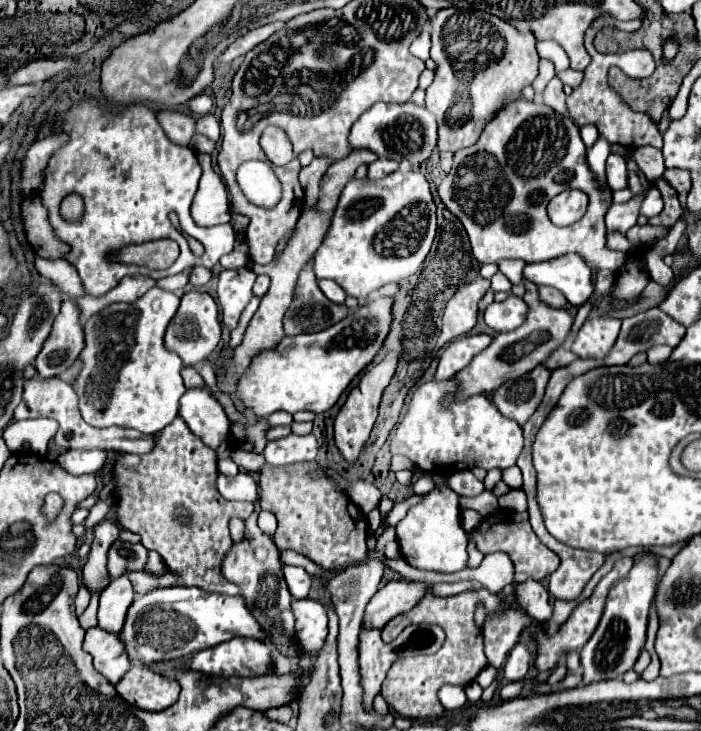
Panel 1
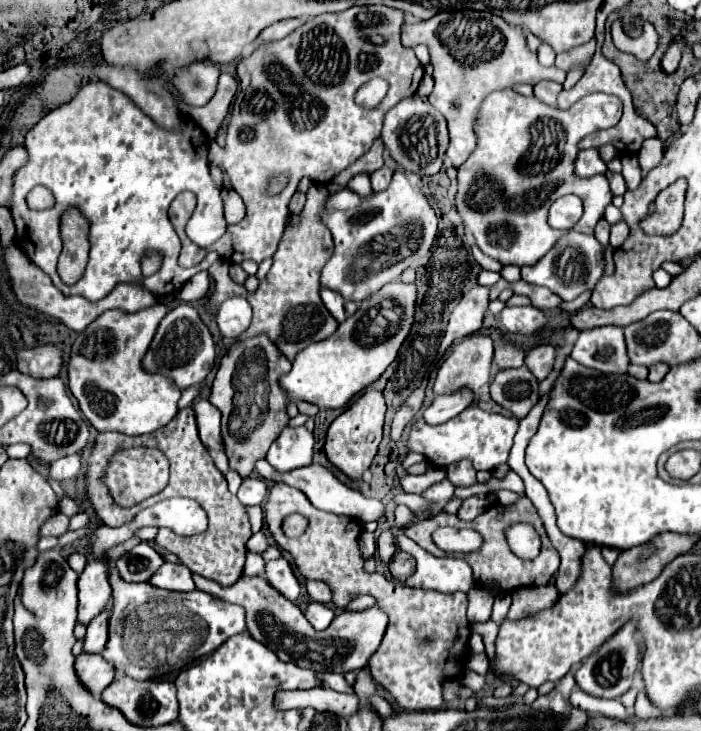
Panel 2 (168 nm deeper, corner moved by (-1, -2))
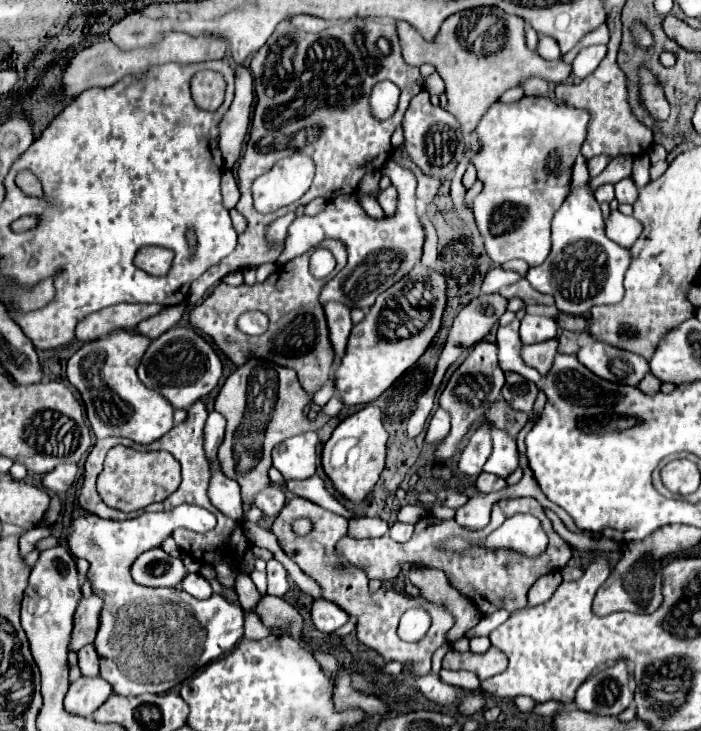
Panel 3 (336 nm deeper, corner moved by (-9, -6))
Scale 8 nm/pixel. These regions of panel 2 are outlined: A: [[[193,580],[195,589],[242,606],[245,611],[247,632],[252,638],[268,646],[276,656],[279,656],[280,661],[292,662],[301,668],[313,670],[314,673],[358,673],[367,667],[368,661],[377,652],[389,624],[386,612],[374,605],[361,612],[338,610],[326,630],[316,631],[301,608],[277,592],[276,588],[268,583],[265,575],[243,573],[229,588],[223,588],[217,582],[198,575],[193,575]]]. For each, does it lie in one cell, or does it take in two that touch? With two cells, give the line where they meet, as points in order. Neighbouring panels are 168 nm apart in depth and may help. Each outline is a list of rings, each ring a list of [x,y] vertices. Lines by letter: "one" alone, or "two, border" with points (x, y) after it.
A: one

